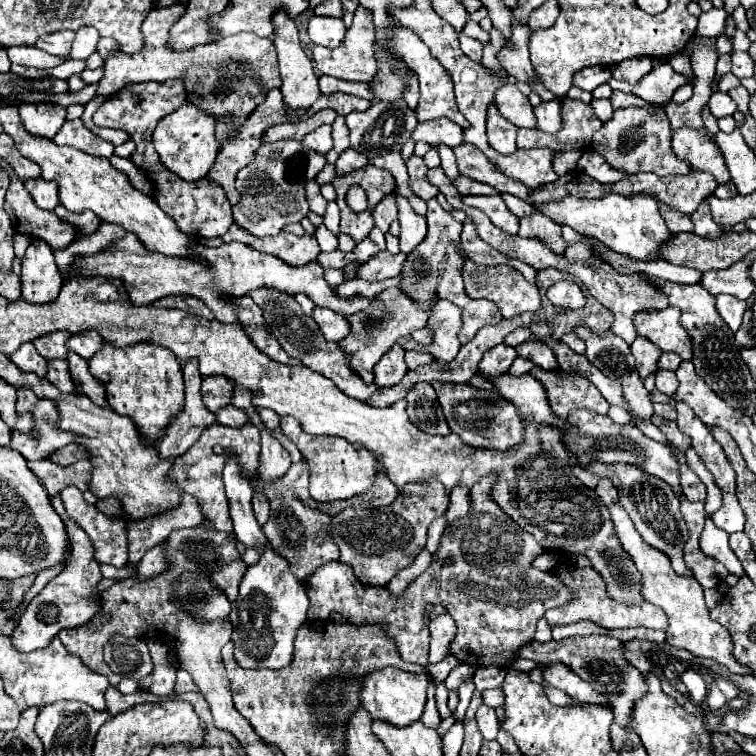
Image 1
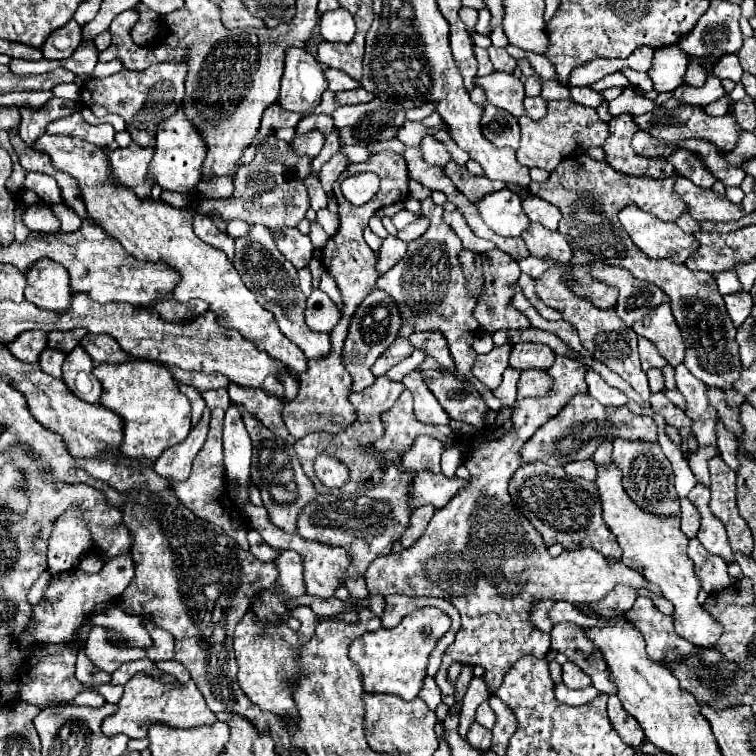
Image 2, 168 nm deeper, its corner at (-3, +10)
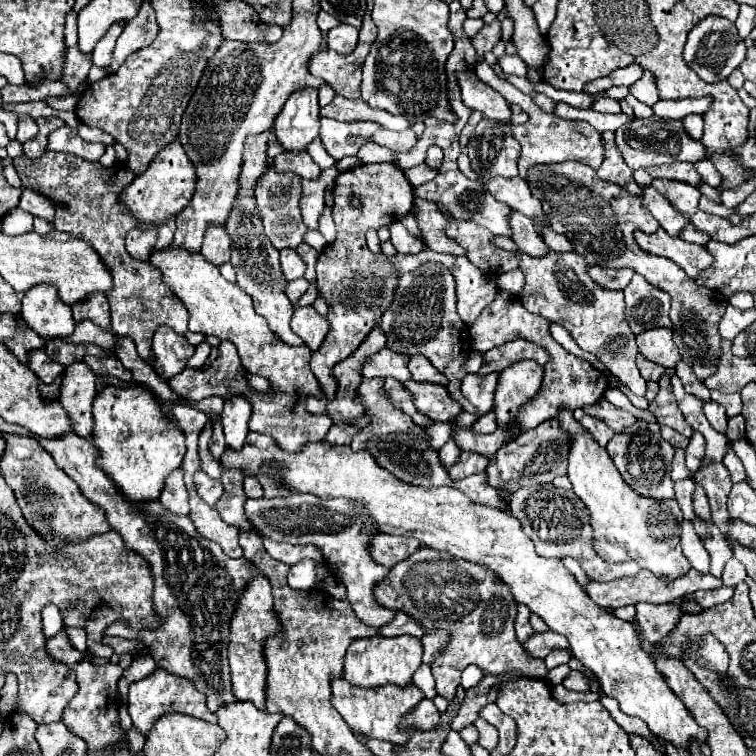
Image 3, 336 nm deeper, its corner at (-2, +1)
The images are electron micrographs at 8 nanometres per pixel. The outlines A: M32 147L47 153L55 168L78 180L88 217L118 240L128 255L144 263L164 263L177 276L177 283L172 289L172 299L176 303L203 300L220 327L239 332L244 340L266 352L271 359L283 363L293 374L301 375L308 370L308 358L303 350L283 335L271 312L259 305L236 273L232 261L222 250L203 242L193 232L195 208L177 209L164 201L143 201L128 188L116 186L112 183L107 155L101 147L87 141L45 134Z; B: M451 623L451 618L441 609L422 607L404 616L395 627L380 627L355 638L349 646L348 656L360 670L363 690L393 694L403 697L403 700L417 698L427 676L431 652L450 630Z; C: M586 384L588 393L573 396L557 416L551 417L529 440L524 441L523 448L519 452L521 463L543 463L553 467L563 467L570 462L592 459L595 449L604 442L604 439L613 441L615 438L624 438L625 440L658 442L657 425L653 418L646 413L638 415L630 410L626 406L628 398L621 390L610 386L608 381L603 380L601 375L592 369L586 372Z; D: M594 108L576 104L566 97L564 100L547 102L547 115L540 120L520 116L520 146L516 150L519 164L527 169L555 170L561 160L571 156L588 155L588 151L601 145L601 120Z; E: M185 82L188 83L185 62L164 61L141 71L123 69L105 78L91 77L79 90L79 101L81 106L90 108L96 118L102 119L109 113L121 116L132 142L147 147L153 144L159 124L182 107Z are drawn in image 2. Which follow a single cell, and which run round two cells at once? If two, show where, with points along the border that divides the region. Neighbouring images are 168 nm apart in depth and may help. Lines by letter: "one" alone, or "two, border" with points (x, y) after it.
A: one
B: one
C: two, border (588, 392), (603, 404), (625, 405)
D: one
E: one

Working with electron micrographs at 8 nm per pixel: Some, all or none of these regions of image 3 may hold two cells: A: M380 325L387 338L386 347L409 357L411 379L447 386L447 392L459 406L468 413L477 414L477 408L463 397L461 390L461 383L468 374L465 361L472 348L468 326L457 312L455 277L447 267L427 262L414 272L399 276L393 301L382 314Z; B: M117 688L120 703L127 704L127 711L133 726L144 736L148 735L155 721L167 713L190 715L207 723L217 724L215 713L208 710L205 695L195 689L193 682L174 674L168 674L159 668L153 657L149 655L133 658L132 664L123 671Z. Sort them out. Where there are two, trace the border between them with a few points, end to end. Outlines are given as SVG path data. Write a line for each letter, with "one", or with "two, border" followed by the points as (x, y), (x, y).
A: two, border (409, 357), (417, 353), (423, 355), (446, 378), (447, 385)
B: two, border (158, 667), (129, 686), (126, 702)

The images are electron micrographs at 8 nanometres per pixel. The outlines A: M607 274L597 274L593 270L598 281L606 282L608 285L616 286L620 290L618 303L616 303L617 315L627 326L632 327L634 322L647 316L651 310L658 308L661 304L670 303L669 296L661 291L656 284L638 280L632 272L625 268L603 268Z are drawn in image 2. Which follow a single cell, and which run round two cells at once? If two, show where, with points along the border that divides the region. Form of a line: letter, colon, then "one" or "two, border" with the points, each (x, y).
A: one

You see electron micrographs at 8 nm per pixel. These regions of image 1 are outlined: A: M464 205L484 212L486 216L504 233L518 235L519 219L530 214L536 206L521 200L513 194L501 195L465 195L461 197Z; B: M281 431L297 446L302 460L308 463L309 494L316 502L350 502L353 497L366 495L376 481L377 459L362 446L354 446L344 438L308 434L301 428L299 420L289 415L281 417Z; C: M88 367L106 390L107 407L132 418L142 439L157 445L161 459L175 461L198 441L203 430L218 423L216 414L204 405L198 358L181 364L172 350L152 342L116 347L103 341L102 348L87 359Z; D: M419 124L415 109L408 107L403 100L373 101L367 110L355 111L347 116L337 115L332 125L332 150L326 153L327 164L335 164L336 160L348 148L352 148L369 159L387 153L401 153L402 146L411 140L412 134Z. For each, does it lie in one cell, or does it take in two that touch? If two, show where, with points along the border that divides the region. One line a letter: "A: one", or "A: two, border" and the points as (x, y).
A: two, border (501, 195), (505, 205), (519, 218)
B: one
C: two, border (182, 364), (183, 405), (170, 419), (163, 435), (156, 444)
D: two, border (345, 117), (345, 123), (349, 129), (351, 147)

